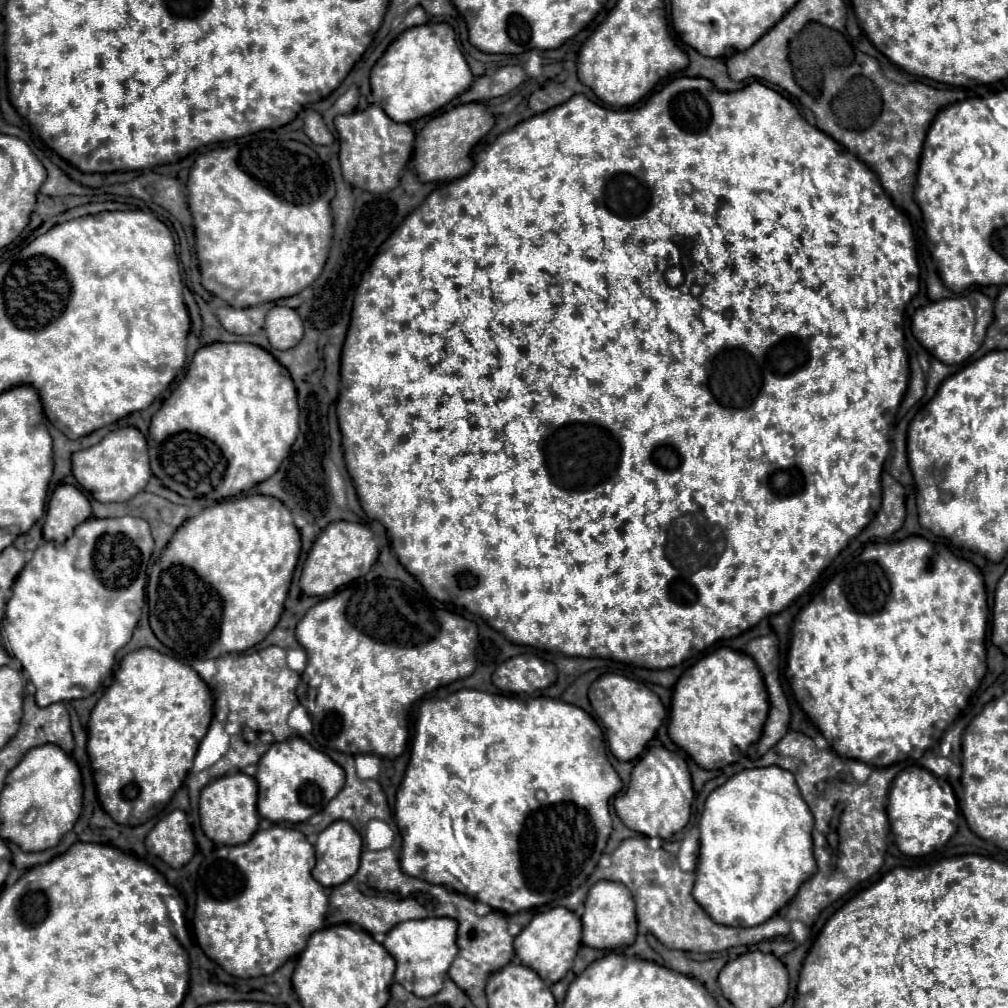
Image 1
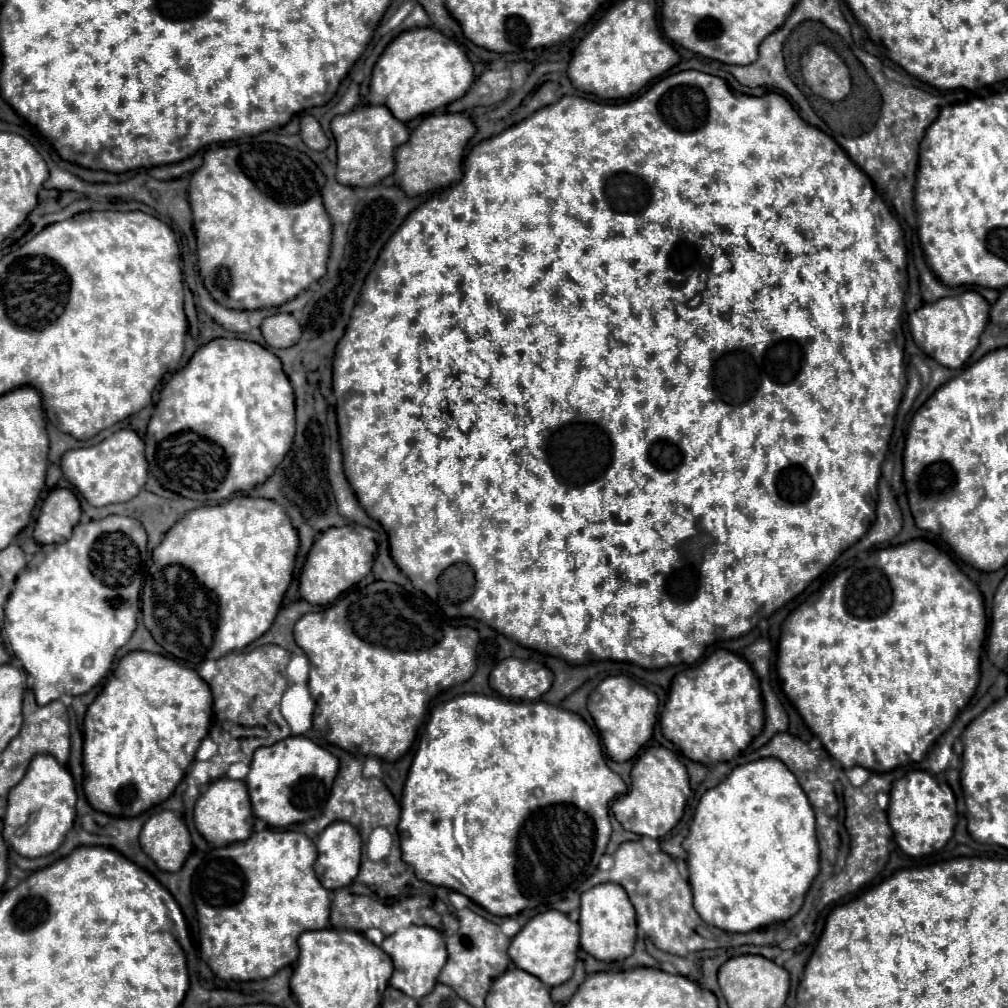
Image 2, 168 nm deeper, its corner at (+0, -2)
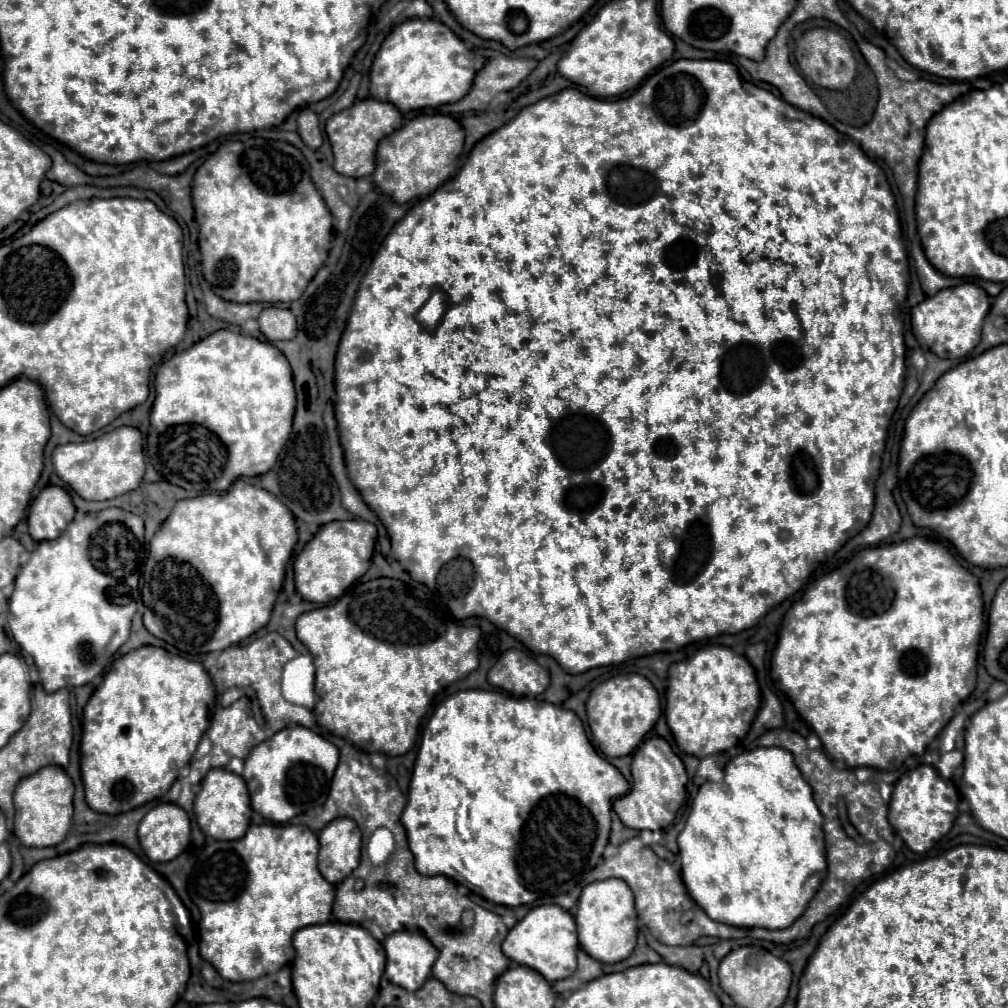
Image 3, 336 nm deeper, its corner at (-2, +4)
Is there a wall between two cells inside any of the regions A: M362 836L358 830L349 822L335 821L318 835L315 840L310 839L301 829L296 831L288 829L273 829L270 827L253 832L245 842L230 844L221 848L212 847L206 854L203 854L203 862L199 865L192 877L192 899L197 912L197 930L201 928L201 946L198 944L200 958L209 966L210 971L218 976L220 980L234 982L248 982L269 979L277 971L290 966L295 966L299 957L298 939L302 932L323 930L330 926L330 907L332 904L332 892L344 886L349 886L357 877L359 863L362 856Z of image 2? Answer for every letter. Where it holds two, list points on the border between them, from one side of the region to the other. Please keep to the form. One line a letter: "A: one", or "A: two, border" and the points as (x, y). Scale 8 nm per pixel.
A: two, border (315, 840), (317, 854), (313, 864), (313, 871), (318, 881), (331, 892)

